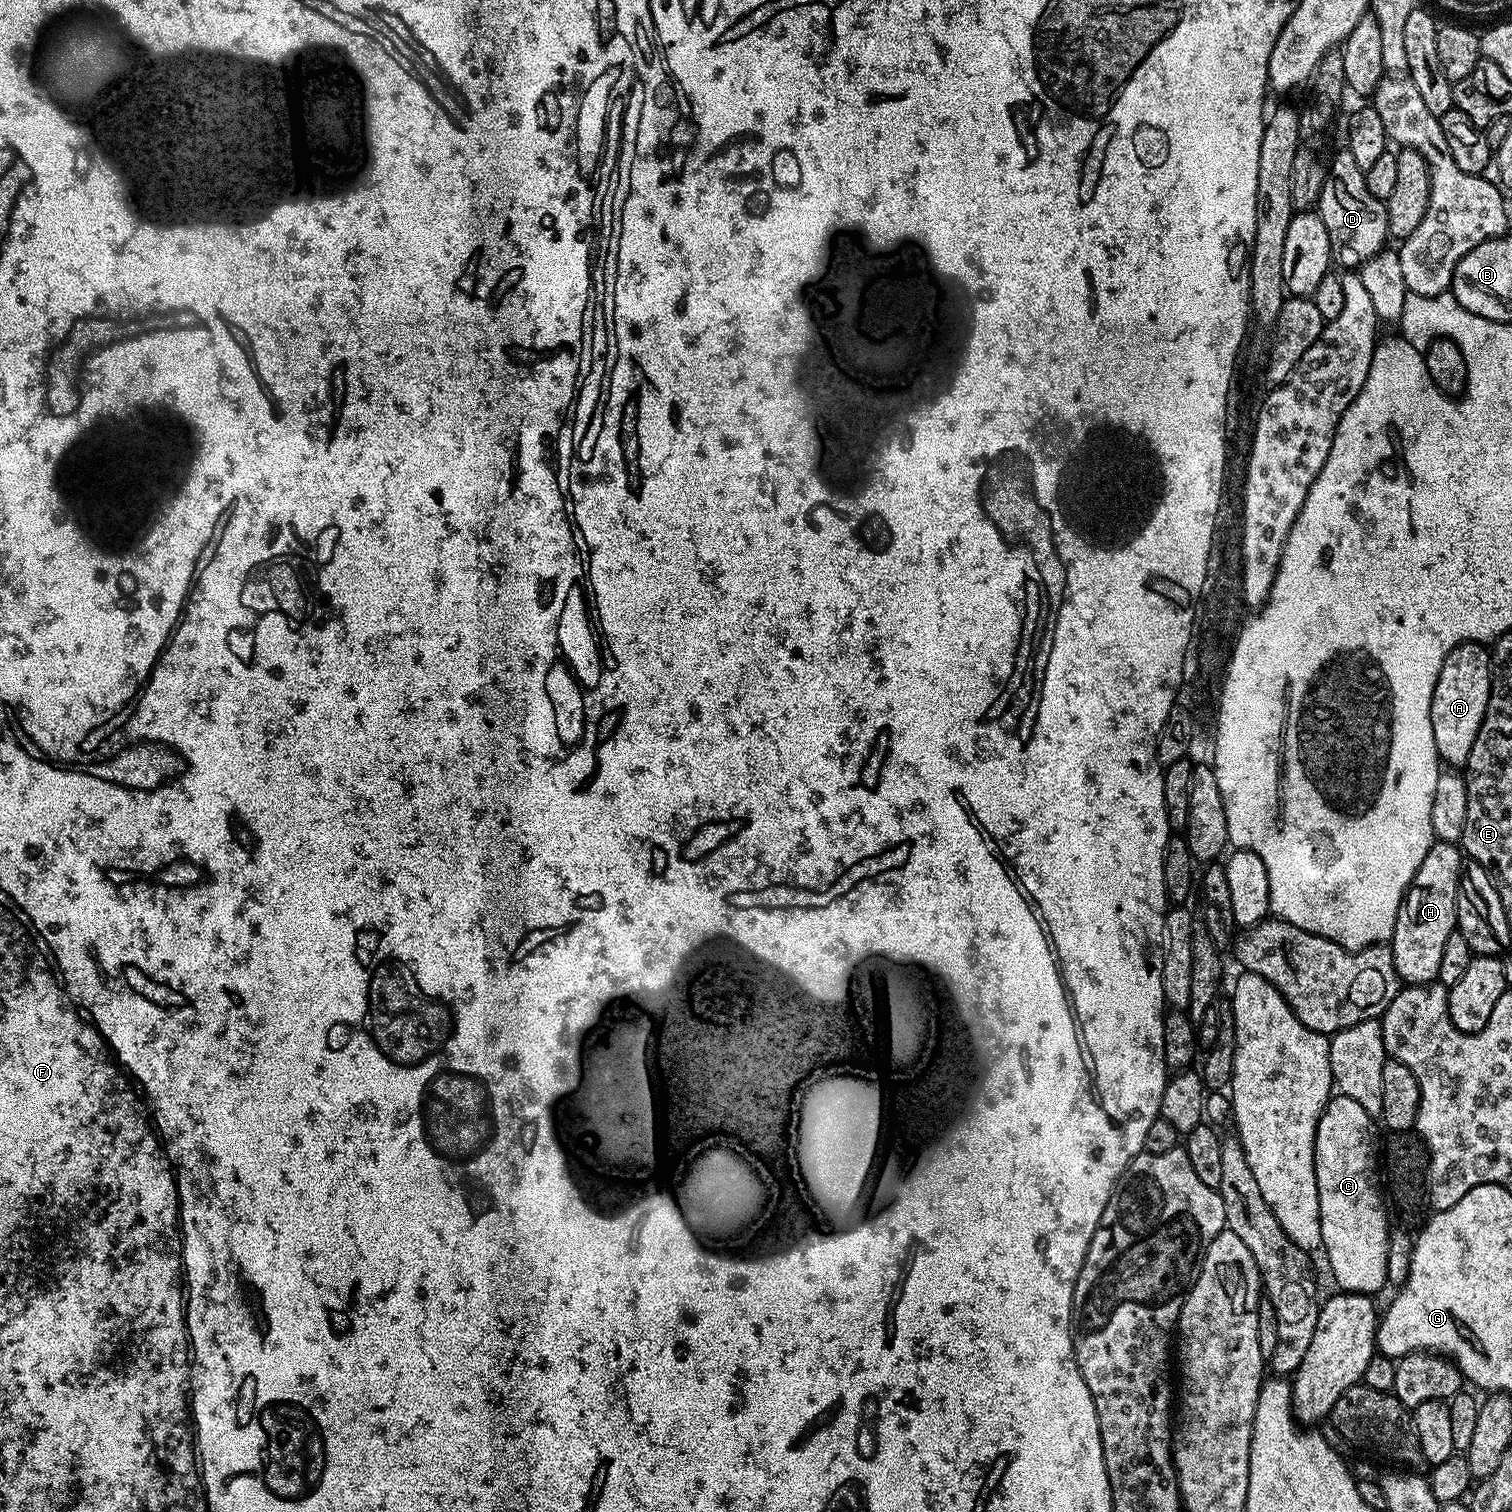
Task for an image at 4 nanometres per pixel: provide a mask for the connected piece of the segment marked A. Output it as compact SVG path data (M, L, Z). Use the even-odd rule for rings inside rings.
M1459 644L1446 658L1434 686L1434 698L1430 702L1430 722L1434 726L1434 746L1441 761L1448 766L1467 765L1474 738L1484 721L1486 706L1492 689L1492 658L1489 649L1482 644Z

